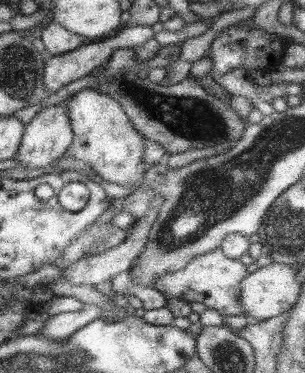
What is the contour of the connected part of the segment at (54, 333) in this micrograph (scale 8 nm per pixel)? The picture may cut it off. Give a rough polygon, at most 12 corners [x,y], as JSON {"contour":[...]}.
{"contour":[[94,304],[49,316],[38,335],[65,341],[99,317]]}

